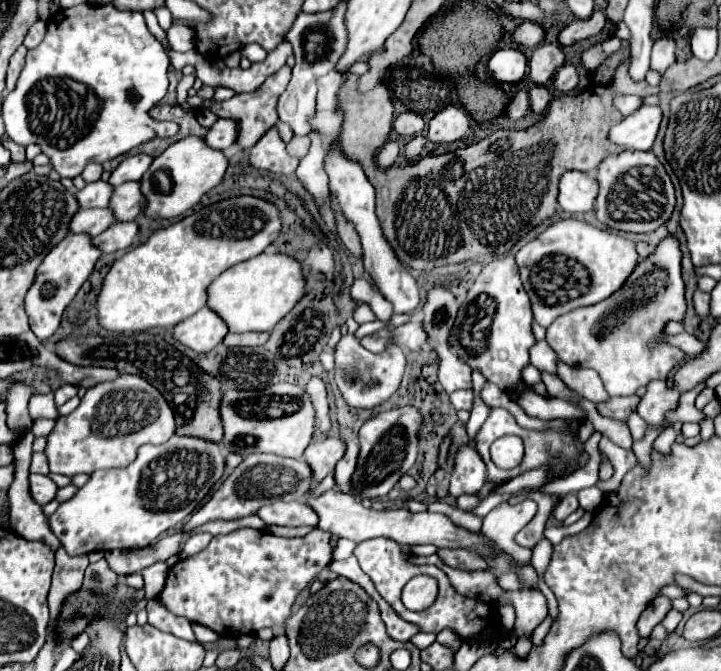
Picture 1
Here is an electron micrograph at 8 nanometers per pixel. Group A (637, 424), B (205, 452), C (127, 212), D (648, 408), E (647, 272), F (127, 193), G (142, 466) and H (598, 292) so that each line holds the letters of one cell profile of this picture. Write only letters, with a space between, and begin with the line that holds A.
A
B G
C F
D
E
H

